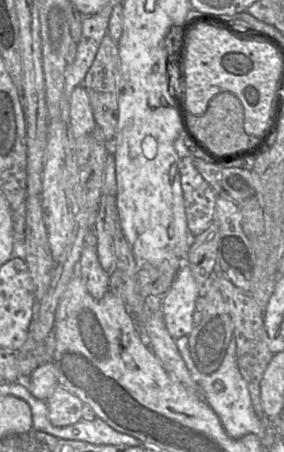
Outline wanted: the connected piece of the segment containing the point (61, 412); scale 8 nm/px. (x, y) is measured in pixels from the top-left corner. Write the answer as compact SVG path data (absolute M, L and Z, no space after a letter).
M56 385L46 400L48 418L55 427L65 427L80 421L83 402L75 395Z

